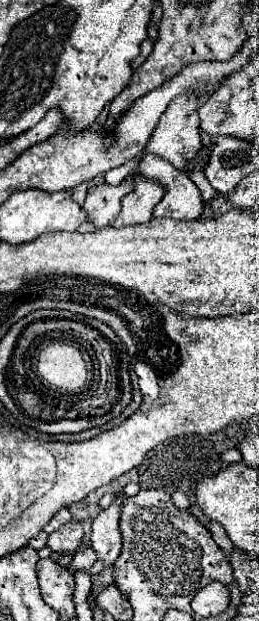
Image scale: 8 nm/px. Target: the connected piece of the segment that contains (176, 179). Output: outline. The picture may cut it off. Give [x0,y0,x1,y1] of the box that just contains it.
[139,154,203,220]

